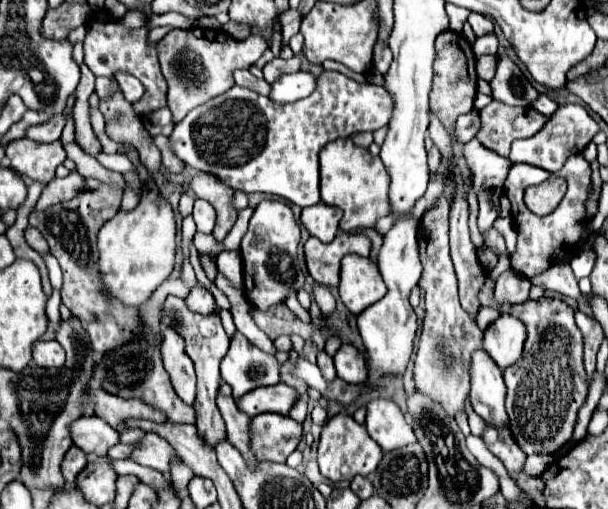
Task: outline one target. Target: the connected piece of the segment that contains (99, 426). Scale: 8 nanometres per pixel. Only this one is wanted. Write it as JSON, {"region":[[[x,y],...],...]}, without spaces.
{"region":[[[94,415],[78,417],[74,423],[70,423],[68,429],[72,443],[84,453],[106,455],[108,447],[118,443],[118,431],[114,431],[106,421]]]}

